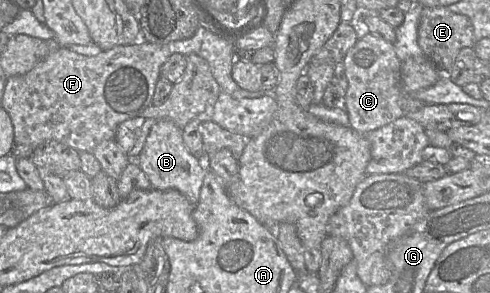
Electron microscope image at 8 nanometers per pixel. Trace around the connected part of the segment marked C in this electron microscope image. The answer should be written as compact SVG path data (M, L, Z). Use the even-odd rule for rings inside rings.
M368 33L357 40L344 57L345 75L348 81L344 98L350 127L360 134L381 128L405 115L399 106L402 96L400 61L393 44Z

